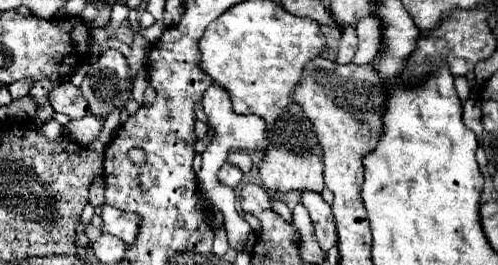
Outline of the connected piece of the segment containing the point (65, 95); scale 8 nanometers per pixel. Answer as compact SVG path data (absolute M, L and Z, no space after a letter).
M73 83L57 85L47 97L49 97L51 107L57 113L65 113L69 119L81 119L91 113L87 107L87 99L83 99L79 87L75 87Z

